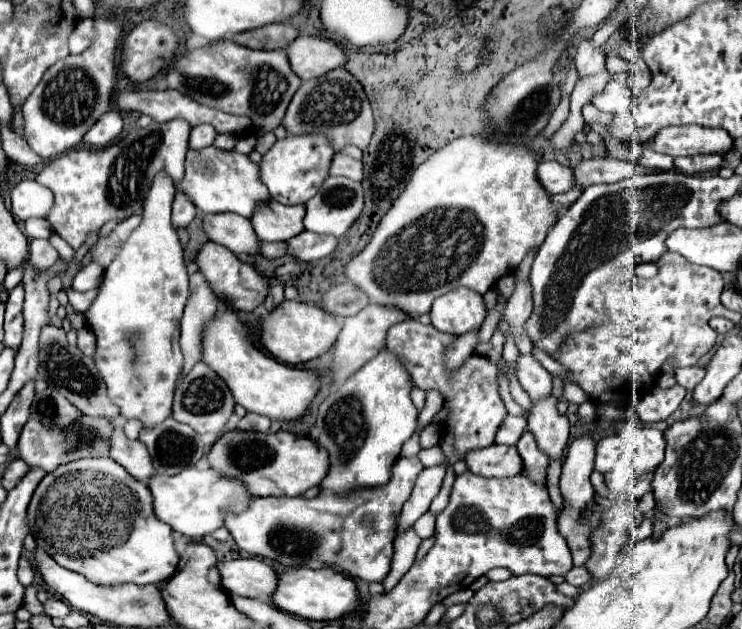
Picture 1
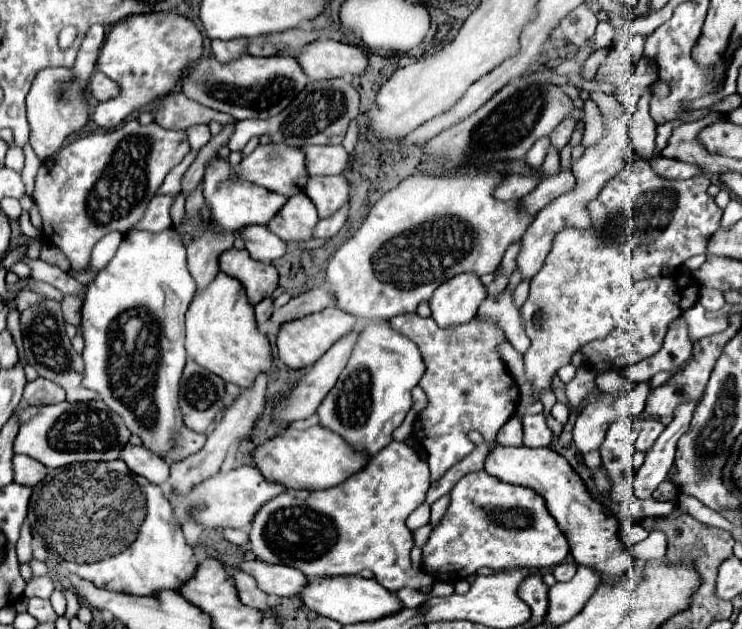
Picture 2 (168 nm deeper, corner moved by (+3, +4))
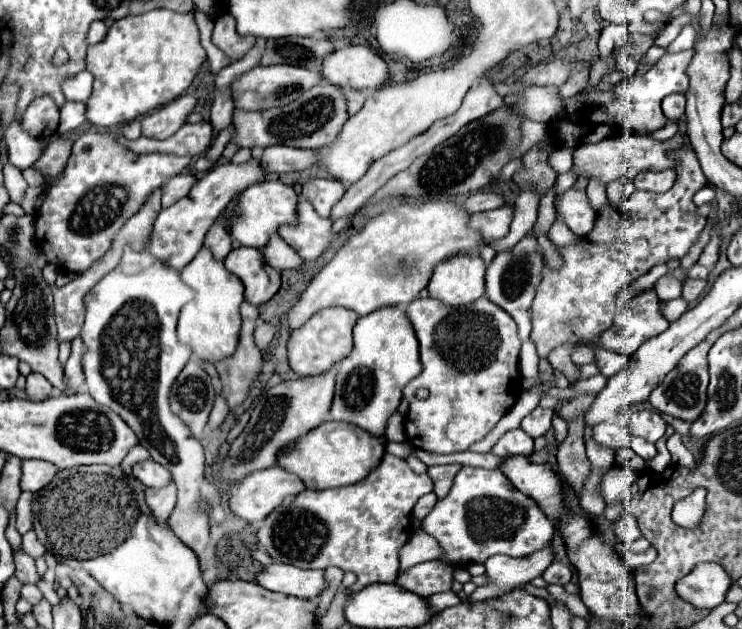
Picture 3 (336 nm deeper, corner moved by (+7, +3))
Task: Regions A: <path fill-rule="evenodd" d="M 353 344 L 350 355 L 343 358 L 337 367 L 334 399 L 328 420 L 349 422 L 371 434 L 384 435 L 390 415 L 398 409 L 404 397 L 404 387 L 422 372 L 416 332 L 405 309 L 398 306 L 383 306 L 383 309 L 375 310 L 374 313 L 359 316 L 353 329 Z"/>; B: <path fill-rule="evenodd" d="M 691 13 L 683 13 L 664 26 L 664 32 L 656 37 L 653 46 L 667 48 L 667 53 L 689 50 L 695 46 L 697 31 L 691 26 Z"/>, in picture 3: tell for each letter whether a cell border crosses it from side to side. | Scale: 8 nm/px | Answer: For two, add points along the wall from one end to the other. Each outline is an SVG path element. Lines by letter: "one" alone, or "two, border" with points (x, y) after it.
A: one
B: two, border (689, 24), (686, 24), (680, 30), (667, 47)

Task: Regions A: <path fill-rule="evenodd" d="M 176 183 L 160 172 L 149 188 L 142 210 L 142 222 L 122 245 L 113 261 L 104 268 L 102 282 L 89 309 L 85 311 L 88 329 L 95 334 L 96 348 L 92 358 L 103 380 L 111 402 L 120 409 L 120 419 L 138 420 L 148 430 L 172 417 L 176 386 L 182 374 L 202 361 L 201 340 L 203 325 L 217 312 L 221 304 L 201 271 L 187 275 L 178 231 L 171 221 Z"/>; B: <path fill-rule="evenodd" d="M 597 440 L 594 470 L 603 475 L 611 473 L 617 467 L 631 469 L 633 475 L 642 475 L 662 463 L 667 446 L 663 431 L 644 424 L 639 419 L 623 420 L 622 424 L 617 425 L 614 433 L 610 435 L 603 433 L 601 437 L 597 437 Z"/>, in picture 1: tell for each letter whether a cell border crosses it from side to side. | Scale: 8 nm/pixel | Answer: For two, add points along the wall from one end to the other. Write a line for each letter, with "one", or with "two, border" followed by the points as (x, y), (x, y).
A: two, border (190, 276), (189, 294), (179, 322), (179, 348), (183, 358), (182, 373)
B: one

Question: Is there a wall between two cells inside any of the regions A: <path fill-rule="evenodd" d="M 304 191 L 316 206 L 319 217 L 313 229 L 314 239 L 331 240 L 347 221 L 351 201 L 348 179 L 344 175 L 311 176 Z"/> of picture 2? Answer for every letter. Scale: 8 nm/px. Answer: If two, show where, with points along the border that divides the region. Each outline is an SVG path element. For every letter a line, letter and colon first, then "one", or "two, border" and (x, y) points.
A: two, border (348, 204), (345, 204), (329, 216), (319, 219)

